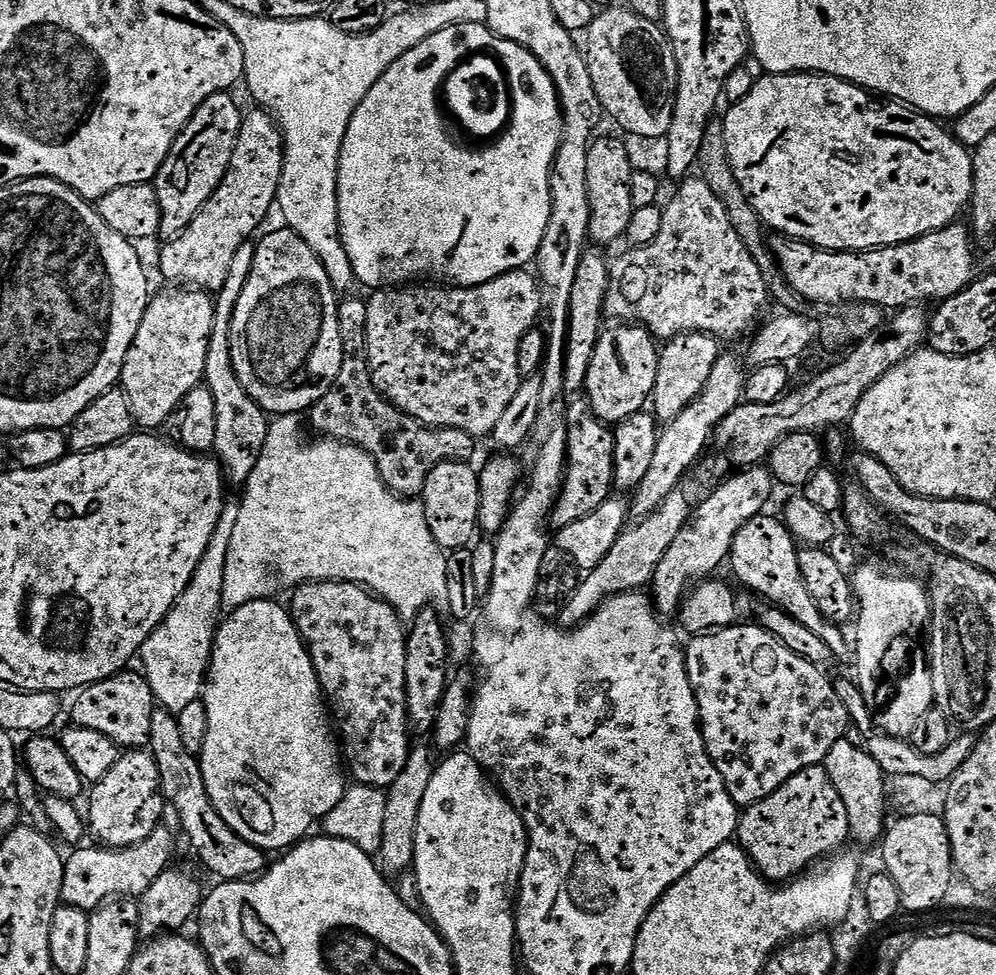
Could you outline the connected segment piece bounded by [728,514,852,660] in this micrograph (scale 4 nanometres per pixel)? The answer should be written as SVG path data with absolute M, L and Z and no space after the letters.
M761 514L742 526L731 544L729 566L739 582L758 595L766 598L771 605L783 609L800 625L806 626L811 633L818 635L822 642L826 642L835 659L840 660L850 656L852 648L843 634L844 630L834 623L830 623L815 605L809 590L802 579L801 568L798 566L797 554L799 547L787 524L779 517Z

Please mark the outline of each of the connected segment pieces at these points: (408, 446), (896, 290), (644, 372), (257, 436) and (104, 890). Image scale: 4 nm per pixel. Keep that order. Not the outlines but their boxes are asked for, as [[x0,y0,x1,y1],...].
[[310,298,478,498],[770,222,978,310],[583,322,660,426],[203,242,270,485],[60,826,173,914]]

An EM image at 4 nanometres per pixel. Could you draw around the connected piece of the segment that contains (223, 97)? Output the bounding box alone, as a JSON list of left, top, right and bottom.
[154,91,245,237]

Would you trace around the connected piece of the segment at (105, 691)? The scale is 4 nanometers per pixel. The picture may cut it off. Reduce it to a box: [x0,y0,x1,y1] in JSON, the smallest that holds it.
[71,671,158,749]

